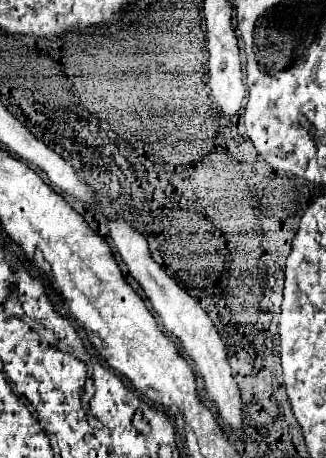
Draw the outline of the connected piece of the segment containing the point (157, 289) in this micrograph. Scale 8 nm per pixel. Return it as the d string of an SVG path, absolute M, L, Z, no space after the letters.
M108 219L108 229L110 229L110 239L112 239L116 251L120 253L124 265L128 267L128 273L142 287L146 299L152 303L152 309L160 315L164 329L180 341L182 349L188 353L188 357L194 361L198 373L202 375L206 401L212 401L216 405L220 419L230 429L234 429L236 433L242 433L240 391L238 391L238 385L230 371L230 363L226 357L226 343L224 343L222 335L218 333L218 329L214 327L214 323L210 321L206 311L196 309L196 301L184 289L180 289L180 285L150 257L148 241L144 239L144 235L140 231L136 231L122 219Z

